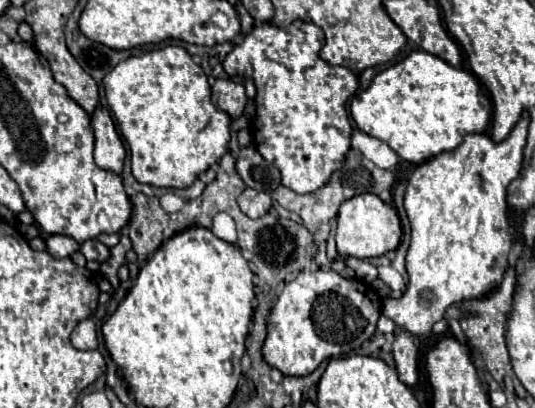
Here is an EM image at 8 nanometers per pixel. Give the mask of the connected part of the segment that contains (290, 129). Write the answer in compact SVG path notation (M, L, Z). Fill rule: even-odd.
M293 22L287 28L273 24L255 26L241 44L237 44L223 62L229 76L249 76L257 86L257 116L253 122L253 144L259 154L281 172L281 184L299 194L309 194L323 188L331 174L343 166L345 154L351 148L351 122L347 114L347 100L357 92L357 76L343 66L331 66L319 58L325 34L319 26L309 22Z

